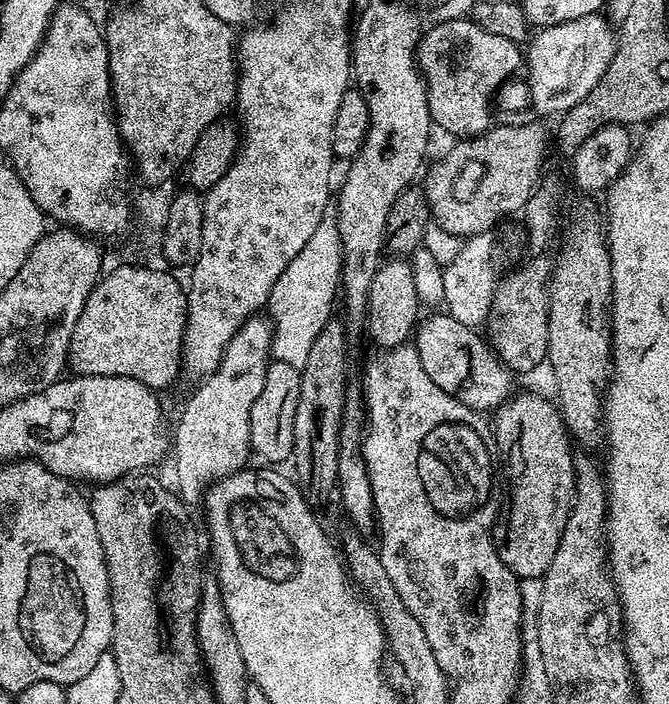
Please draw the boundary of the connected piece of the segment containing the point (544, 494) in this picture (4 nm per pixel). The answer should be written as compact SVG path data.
M519 392L509 396L495 409L490 420L494 448L502 461L504 495L500 514L496 518L494 535L498 558L502 558L502 562L510 567L517 579L527 582L543 579L546 570L550 570L550 562L554 562L558 542L562 542L562 530L566 530L566 518L572 509L572 499L576 497L576 475L574 440L568 425L564 423L564 415L559 407L551 399L548 401L536 392Z

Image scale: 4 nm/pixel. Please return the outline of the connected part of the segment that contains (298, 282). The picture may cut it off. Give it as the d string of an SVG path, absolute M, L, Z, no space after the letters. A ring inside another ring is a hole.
M330 198L323 216L314 230L313 237L306 242L294 261L279 275L266 305L272 321L271 357L302 369L310 356L310 347L318 338L322 327L332 318L332 302L339 291L341 270L341 236L337 226L337 204Z

